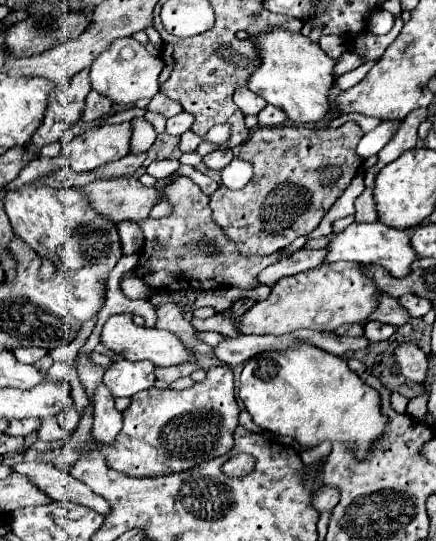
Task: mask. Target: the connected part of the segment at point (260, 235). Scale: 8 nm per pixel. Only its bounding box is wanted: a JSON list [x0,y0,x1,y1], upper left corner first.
[210,121,364,255]

